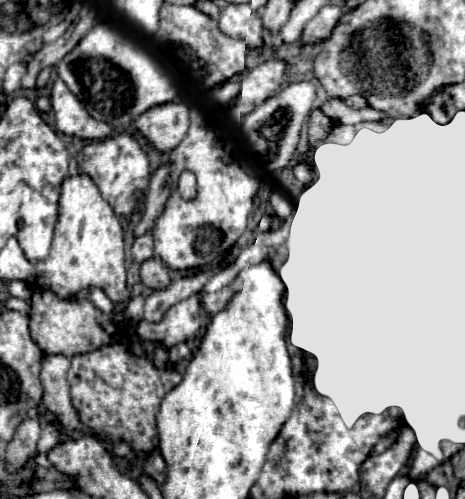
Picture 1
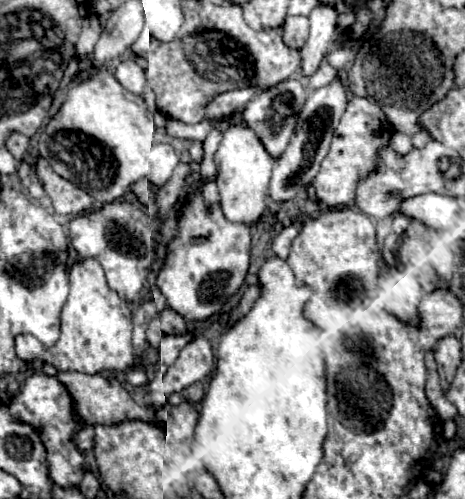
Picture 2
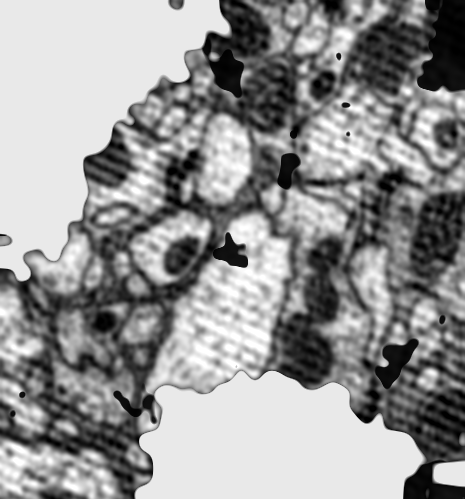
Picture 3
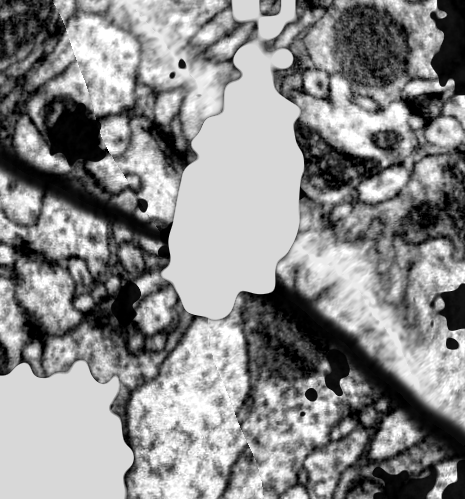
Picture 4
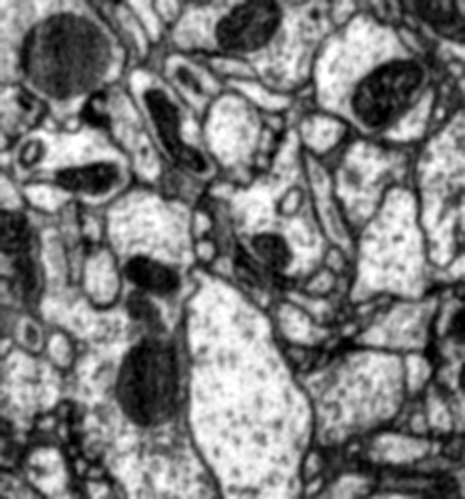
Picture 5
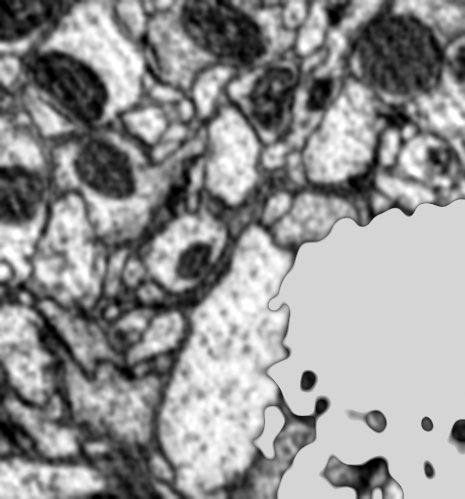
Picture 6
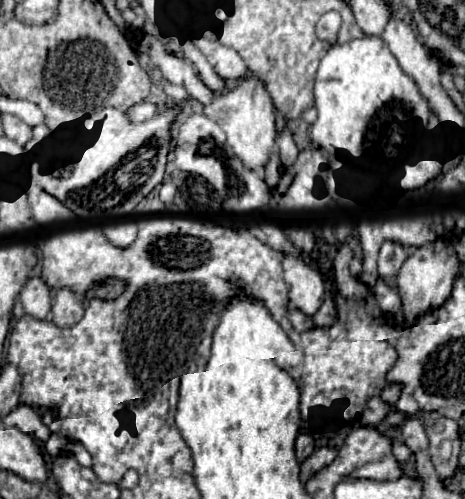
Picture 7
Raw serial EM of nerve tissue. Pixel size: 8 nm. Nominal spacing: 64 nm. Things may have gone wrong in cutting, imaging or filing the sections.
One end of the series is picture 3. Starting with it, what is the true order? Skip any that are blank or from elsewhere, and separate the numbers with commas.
3, 6, 2, 5, 1, 4, 7

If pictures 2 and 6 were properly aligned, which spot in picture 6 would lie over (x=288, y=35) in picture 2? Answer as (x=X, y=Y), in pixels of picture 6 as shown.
(x=288, y=11)

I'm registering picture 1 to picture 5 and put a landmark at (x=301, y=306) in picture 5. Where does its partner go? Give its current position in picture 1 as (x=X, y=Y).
(x=175, y=305)

